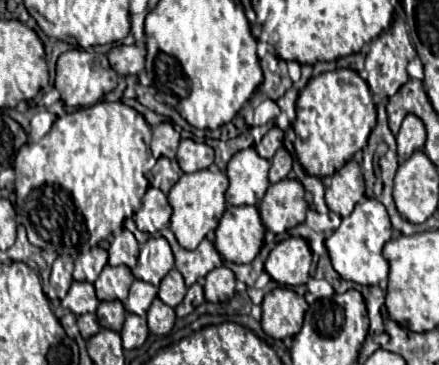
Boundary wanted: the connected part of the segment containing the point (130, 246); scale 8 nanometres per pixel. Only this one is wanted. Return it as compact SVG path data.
M123 230L111 242L111 248L109 248L109 264L111 266L125 264L125 266L133 268L137 264L137 254L139 254L139 244L137 244L135 236L129 230Z

